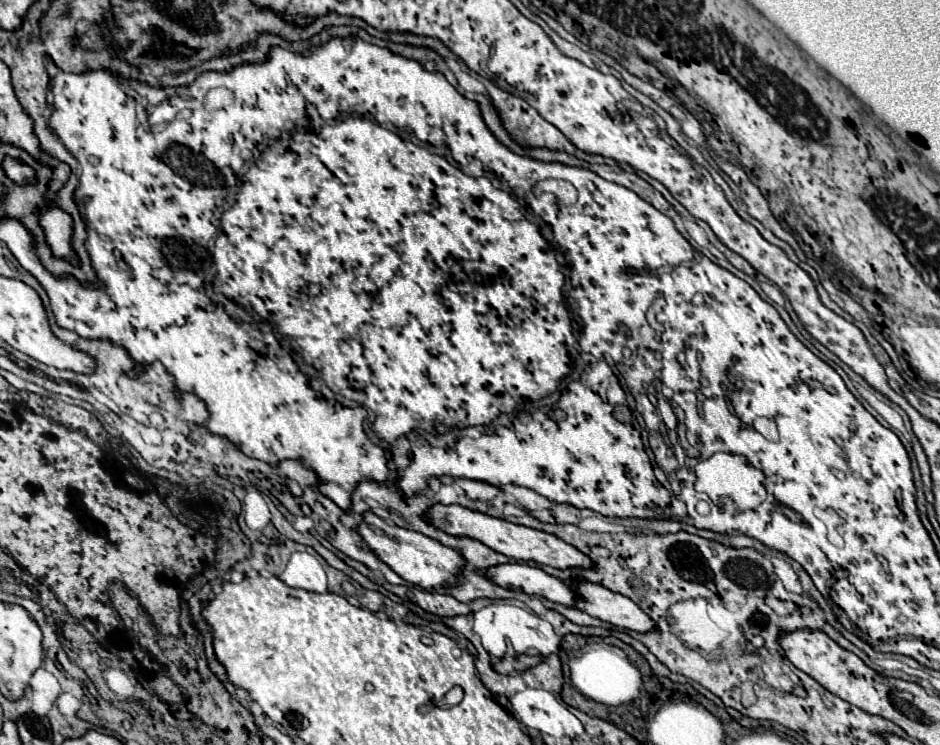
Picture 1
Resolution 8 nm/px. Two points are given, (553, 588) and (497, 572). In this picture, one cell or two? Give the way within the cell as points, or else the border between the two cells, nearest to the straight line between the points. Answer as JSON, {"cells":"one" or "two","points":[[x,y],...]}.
{"cells":"one","points":[[535,577]]}

